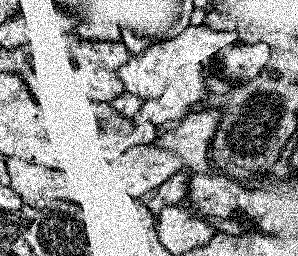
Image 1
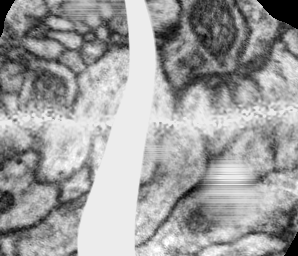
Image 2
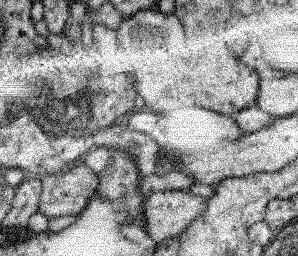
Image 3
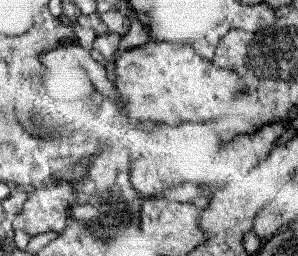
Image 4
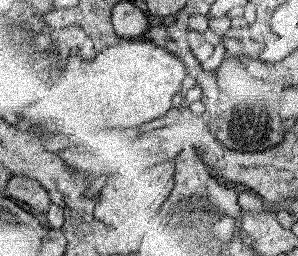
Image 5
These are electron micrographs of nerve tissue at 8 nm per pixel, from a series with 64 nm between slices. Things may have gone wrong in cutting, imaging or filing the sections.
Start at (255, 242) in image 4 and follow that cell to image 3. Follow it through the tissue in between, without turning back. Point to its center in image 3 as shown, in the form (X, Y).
(260, 234)

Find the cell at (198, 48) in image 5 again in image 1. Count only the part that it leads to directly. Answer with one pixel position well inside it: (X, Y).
(220, 22)

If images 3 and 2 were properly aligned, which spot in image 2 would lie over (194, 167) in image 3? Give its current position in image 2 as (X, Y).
(191, 168)

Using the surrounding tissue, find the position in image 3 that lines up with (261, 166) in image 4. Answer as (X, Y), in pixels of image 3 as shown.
(295, 158)

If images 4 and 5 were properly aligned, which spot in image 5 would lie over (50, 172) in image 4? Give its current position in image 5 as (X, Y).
(253, 188)

